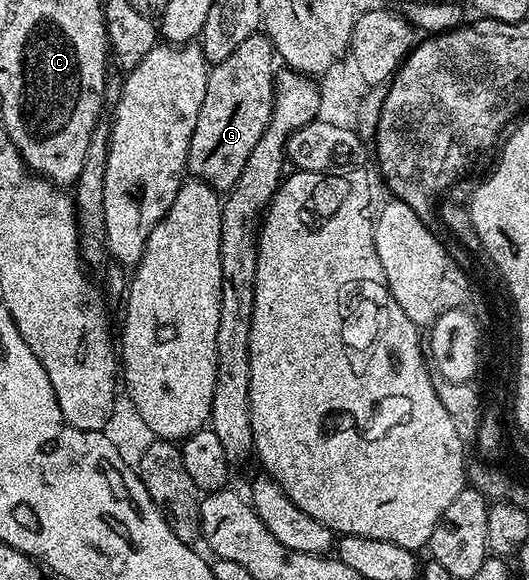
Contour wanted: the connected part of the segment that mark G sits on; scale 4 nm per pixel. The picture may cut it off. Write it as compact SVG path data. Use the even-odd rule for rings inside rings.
M258 32L247 36L227 60L216 63L209 71L207 92L195 132L191 136L188 173L199 178L218 192L228 192L239 180L247 156L251 156L259 136L269 127L273 111L273 79L275 77L275 51L268 34Z

